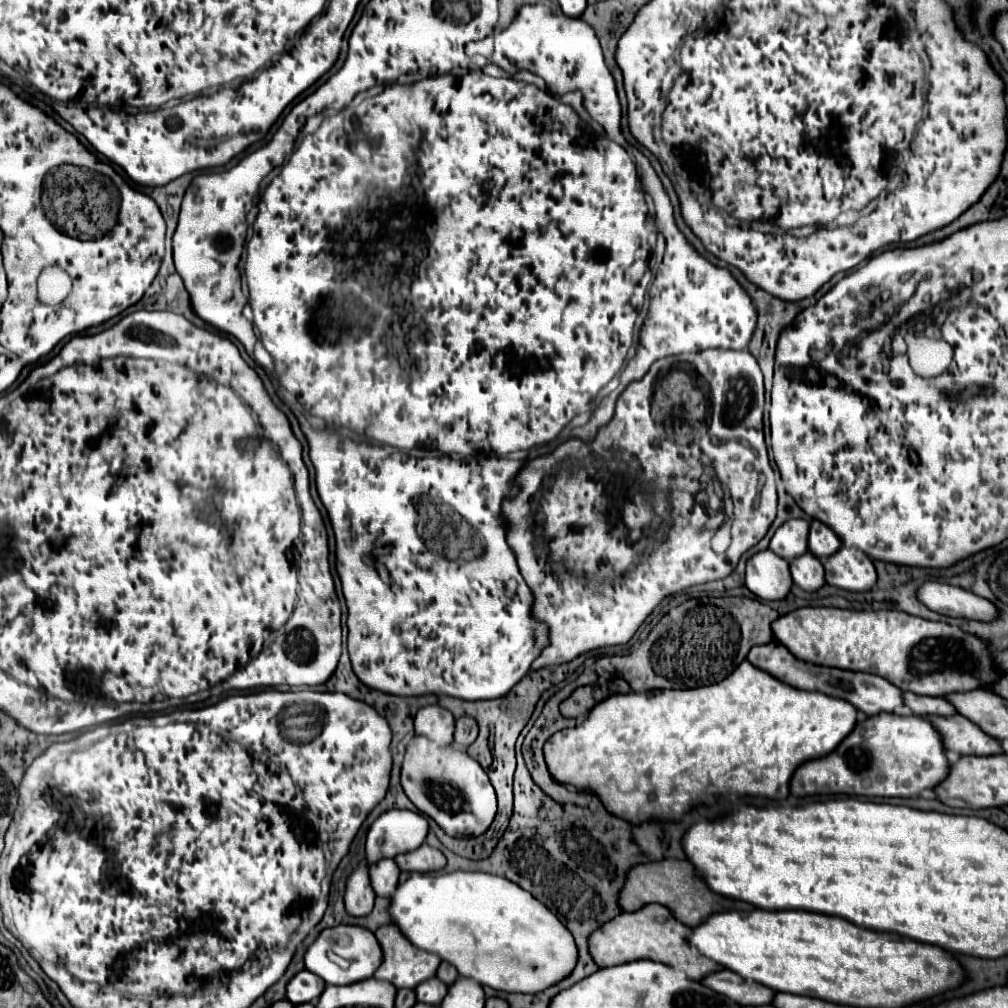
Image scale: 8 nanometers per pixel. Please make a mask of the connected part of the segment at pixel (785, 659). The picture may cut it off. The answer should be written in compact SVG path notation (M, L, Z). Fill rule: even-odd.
M771 641L767 645L757 645L749 651L747 659L761 671L767 671L769 675L773 675L775 679L795 687L795 689L803 689L803 691L819 691L825 693L829 697L835 699L843 699L847 703L851 703L857 711L865 713L865 715L879 715L883 711L893 713L895 709L903 707L903 693L887 683L887 679L879 677L879 675L871 675L871 673L855 673L855 671L843 671L843 669L831 669L831 667L821 667L821 665L813 665L807 661L801 661L797 657L793 657L787 647L783 647L777 641Z

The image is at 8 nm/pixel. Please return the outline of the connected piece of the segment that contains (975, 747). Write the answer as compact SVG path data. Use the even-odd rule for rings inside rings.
M927 715L929 723L935 725L937 733L943 737L945 751L955 751L959 755L999 755L1001 745L997 739L983 733L975 723L963 715Z

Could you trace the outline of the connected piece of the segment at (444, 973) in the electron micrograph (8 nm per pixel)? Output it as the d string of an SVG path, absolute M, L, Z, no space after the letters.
M443 961L443 963L439 965L439 969L437 969L437 977L439 977L439 979L443 979L443 983L451 985L451 983L459 977L459 973L457 973L457 969L455 969L451 963Z

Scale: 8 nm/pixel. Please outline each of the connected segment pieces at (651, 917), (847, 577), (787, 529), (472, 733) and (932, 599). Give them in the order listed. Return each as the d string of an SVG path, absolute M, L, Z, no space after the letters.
M653 903L643 907L643 911L623 913L619 915L619 919L611 919L611 923L605 923L599 931L595 931L595 935L591 935L589 951L595 963L599 963L599 967L613 967L639 959L651 959L683 971L689 979L701 981L711 971L719 971L721 965L703 957L689 943L689 933L691 929L681 921L677 921L667 907Z
M841 547L835 555L823 559L823 567L825 581L845 591L863 593L869 591L877 581L873 561L863 551L853 547Z
M791 519L791 521L783 523L775 531L769 549L775 555L791 561L797 555L803 555L807 551L807 535L809 535L809 521L805 521L805 519Z
M461 717L455 723L455 747L465 751L477 739L477 723L471 717Z
M925 583L919 589L919 601L923 601L931 611L937 611L947 617L963 617L963 619L975 619L975 621L995 621L999 617L999 609L961 587L945 585L945 583Z

